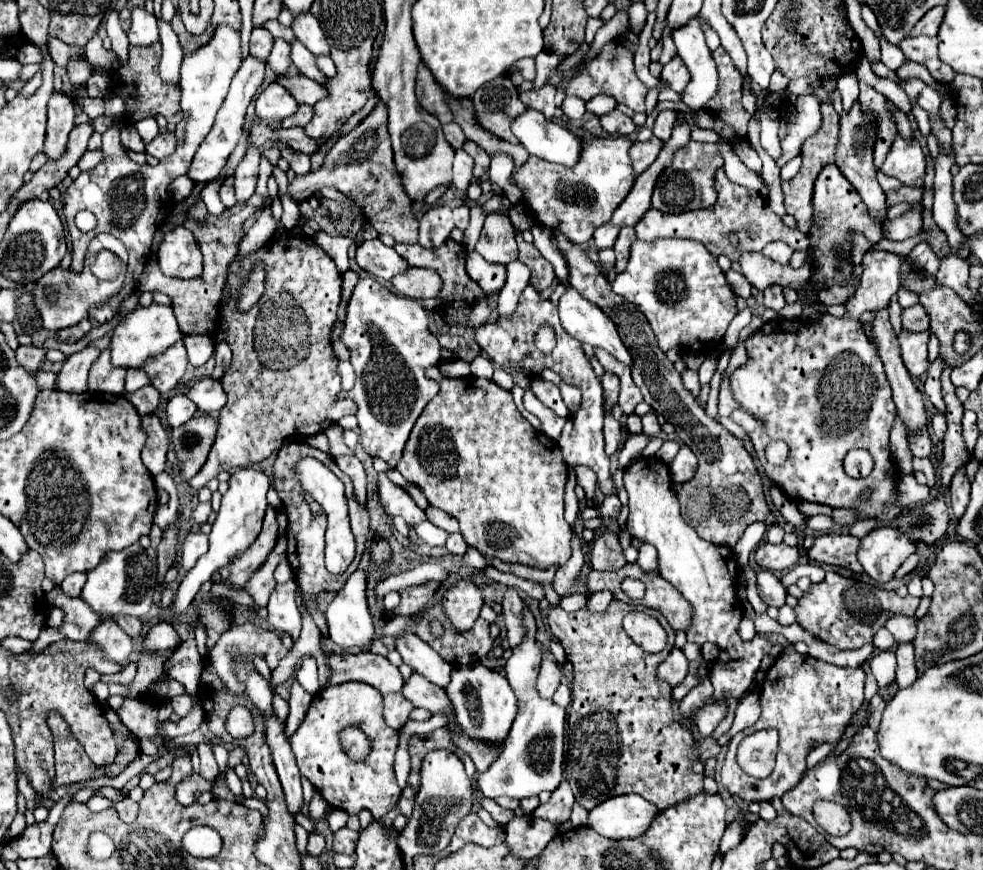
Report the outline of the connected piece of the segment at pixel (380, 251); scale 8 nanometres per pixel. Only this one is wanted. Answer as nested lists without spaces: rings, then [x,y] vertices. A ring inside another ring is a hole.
[[[380,239],[364,241],[356,249],[356,263],[366,273],[378,277],[378,279],[392,279],[398,273],[406,273],[406,261],[398,257],[398,253],[392,247],[386,247]]]

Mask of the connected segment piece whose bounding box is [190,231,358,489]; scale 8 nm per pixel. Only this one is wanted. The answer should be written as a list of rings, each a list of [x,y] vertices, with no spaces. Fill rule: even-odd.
[[[282,231],[270,237],[270,241],[248,257],[238,257],[230,263],[226,277],[228,299],[222,307],[222,329],[226,329],[226,343],[232,349],[232,361],[224,371],[220,383],[228,395],[228,403],[220,411],[218,435],[212,445],[206,465],[190,479],[194,489],[204,487],[220,471],[236,467],[252,467],[278,453],[280,443],[288,437],[316,435],[332,427],[344,415],[356,415],[358,405],[352,399],[338,401],[340,373],[338,357],[330,343],[330,333],[336,323],[336,311],[342,295],[342,275],[336,271],[334,261],[312,241],[292,231]],[[256,261],[264,261],[266,267],[266,289],[260,301],[248,311],[238,311],[238,291],[242,289],[244,277],[252,271]]]

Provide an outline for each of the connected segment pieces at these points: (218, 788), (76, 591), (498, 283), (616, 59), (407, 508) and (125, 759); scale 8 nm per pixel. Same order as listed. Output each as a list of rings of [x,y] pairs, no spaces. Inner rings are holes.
[[[216,777],[214,779],[212,795],[214,795],[214,799],[230,799],[230,801],[234,801],[234,795],[232,795],[232,791],[226,785],[226,777]]]
[[[72,573],[72,575],[68,575],[68,577],[62,581],[60,587],[62,587],[62,591],[64,591],[66,595],[70,595],[70,597],[80,597],[84,583],[86,583],[86,575],[84,575],[84,573]]]
[[[468,253],[468,257],[466,257],[466,273],[486,293],[500,291],[504,281],[506,281],[506,267],[504,265],[490,265],[478,253]]]
[[[610,41],[602,47],[602,51],[598,53],[598,57],[594,61],[590,61],[584,71],[574,77],[566,89],[566,95],[576,95],[584,101],[592,99],[594,95],[612,95],[616,97],[620,103],[628,105],[630,109],[634,111],[642,111],[646,113],[646,93],[648,93],[648,87],[636,77],[636,71],[634,71],[634,55],[622,47],[620,41]]]
[[[378,473],[378,499],[388,515],[402,515],[408,525],[416,525],[426,519],[424,511],[414,503],[414,499],[398,485],[394,485],[386,473]]]
[[[50,711],[48,713],[48,727],[52,731],[52,737],[54,737],[54,751],[56,751],[56,779],[52,783],[54,789],[62,787],[62,785],[70,785],[70,783],[78,783],[78,781],[92,781],[92,779],[102,779],[102,777],[116,777],[120,775],[128,763],[132,763],[136,757],[140,757],[140,749],[138,749],[138,743],[134,739],[124,739],[118,755],[116,755],[116,761],[112,765],[94,765],[88,755],[84,753],[84,747],[76,741],[76,737],[72,735],[68,723],[56,713],[56,711]]]

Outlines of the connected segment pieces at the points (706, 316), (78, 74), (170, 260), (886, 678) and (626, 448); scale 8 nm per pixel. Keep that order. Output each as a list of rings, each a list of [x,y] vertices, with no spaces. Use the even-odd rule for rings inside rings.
[[[634,241],[628,267],[616,275],[612,289],[642,309],[662,351],[680,347],[694,353],[706,353],[710,347],[722,343],[730,321],[738,313],[738,297],[730,289],[716,257],[698,241]]]
[[[76,57],[76,59],[70,61],[68,75],[70,75],[70,81],[72,81],[74,87],[82,87],[86,83],[86,79],[92,75],[92,65],[88,61]]]
[[[182,225],[168,231],[158,249],[158,263],[160,269],[170,277],[198,277],[202,273],[202,253],[198,253],[194,235]]]
[[[880,651],[870,659],[870,669],[878,683],[892,683],[896,677],[896,655],[892,651]]]
[[[628,433],[626,441],[622,445],[622,451],[618,455],[618,467],[620,469],[628,469],[636,459],[640,459],[644,447],[648,445],[648,441],[650,441],[650,437],[646,437],[644,433],[638,433],[638,435],[630,435]]]

